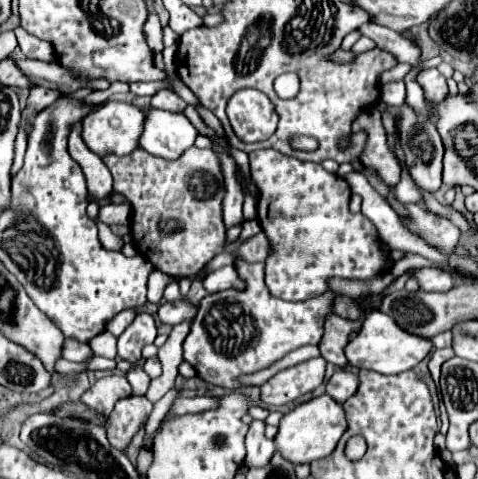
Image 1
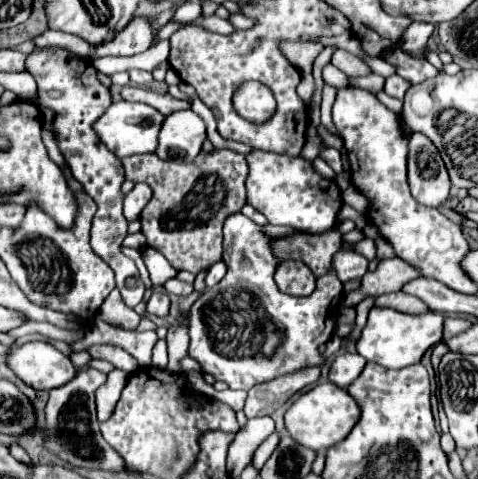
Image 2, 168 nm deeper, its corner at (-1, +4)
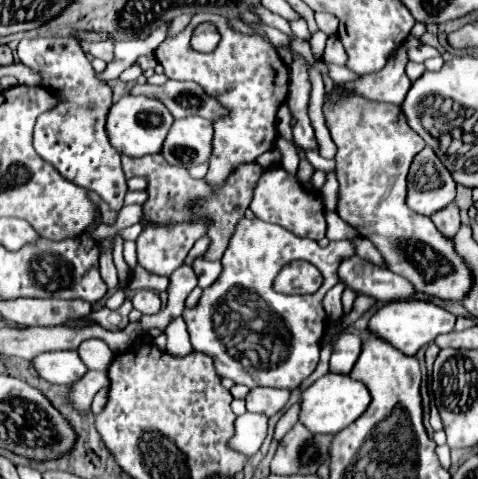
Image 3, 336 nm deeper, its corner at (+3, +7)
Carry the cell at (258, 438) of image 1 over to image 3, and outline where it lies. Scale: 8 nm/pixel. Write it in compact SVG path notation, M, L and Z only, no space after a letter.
M254 388L246 396L246 408L250 412L260 412L266 416L274 416L288 402L290 392L278 388Z

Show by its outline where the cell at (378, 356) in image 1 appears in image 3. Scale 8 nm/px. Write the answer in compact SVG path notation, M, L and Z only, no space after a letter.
M408 298L408 300L388 302L382 308L378 308L378 312L370 318L368 330L372 334L378 334L380 338L388 340L392 346L396 346L406 356L414 356L422 346L434 342L436 336L452 332L454 324L456 324L456 316L450 314L448 310L436 306L434 302L418 300L418 298Z

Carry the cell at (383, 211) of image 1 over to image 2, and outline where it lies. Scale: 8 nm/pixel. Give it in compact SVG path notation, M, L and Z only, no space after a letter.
M326 149L326 151L322 151L322 153L320 153L320 157L322 157L324 161L328 161L328 165L334 169L334 173L336 173L336 175L346 173L346 177L348 177L348 181L350 181L350 173L348 173L348 171L344 171L344 167L342 167L340 151L336 151L336 149Z

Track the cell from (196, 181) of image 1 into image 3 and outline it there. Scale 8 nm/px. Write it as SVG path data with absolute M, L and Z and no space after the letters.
M150 154L142 158L130 158L122 156L122 168L124 176L146 176L148 178L148 200L144 204L144 216L142 226L152 224L176 224L194 220L200 216L208 216L212 220L212 226L208 230L208 236L212 240L208 252L204 254L208 260L220 260L228 248L228 242L232 238L232 232L236 230L236 224L244 218L244 212L252 200L252 188L256 188L256 180L260 178L260 172L264 172L258 164L242 164L232 172L232 176L226 180L226 184L220 190L212 190L206 180L194 180L186 168L170 166L162 154Z

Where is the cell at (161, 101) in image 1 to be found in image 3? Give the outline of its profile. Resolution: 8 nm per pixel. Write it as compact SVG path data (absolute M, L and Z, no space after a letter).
M102 40L102 42L80 42L80 46L84 48L86 54L92 54L94 58L102 58L104 62L112 62L114 60L114 44L110 40Z

